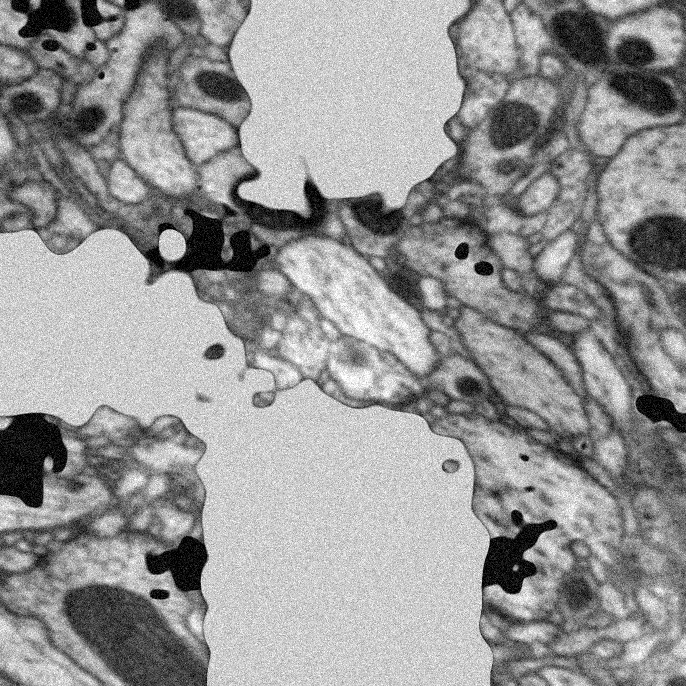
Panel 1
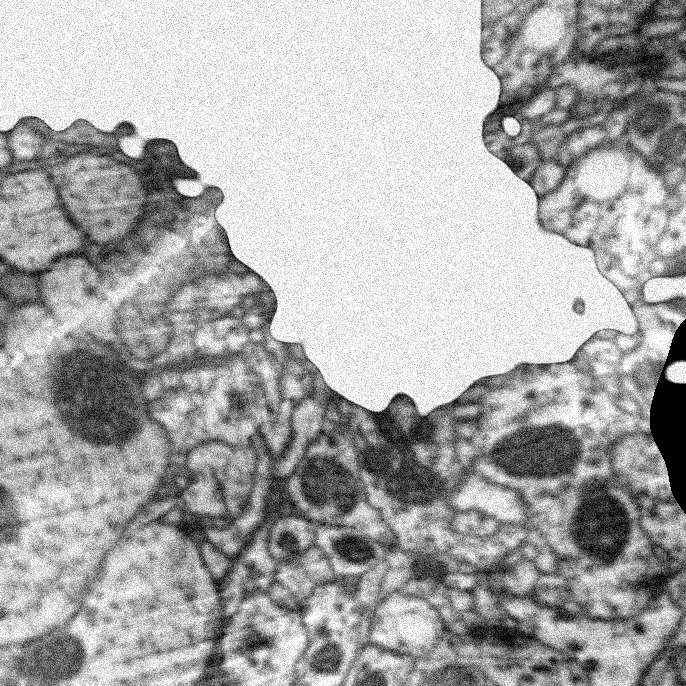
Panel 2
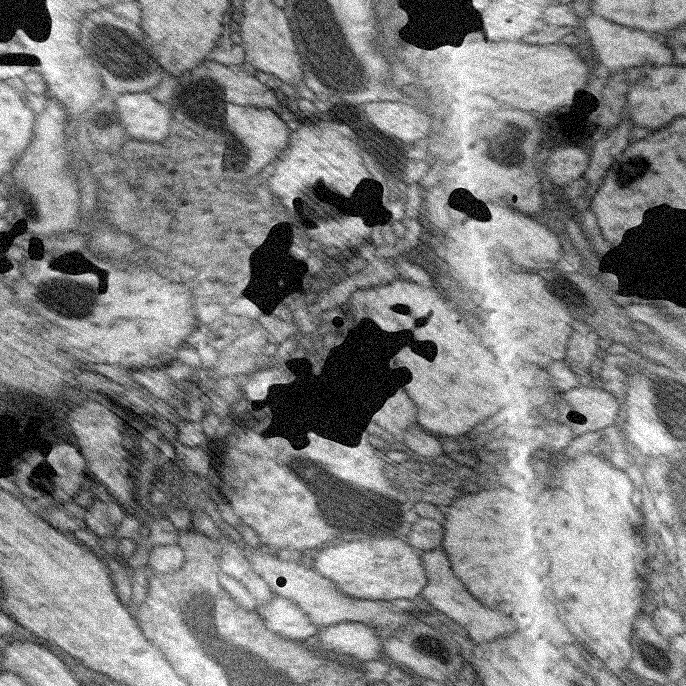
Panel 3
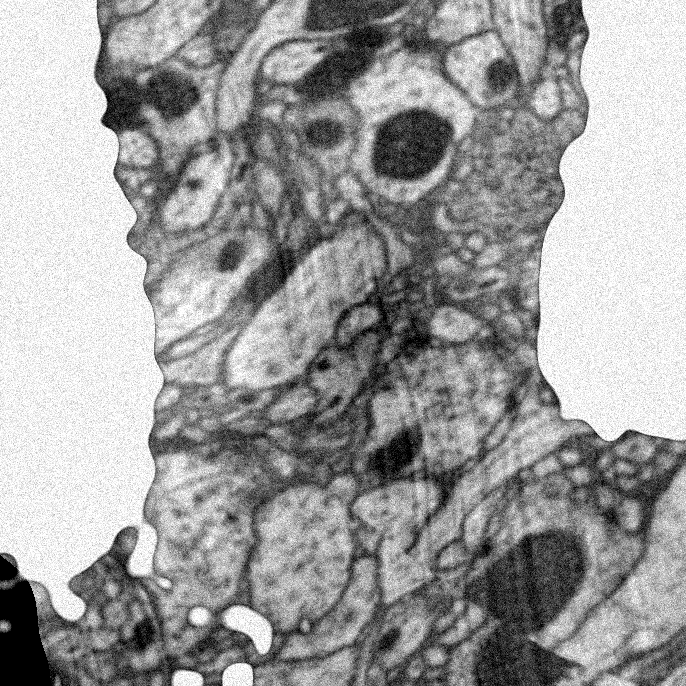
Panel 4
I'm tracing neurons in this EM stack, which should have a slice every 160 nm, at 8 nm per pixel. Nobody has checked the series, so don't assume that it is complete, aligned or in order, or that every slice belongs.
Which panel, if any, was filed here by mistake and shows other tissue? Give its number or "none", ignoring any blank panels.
2

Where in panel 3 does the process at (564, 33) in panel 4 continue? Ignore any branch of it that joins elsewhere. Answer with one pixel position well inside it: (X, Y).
(111, 43)

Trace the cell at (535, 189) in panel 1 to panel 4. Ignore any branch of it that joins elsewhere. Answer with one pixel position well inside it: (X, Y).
(135, 148)

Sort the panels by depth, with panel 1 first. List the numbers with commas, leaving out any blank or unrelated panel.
1, 4, 3

